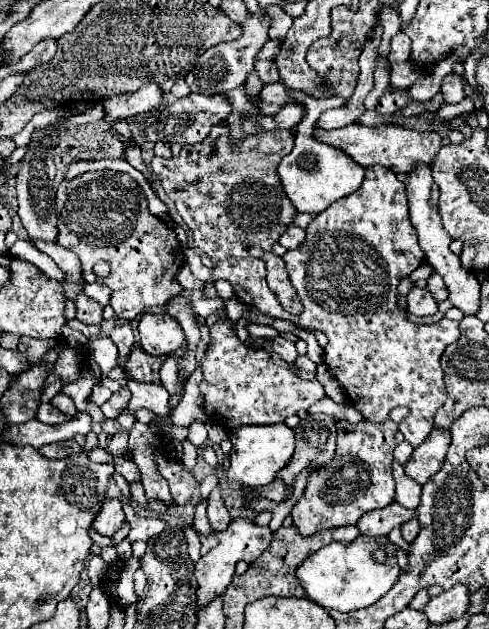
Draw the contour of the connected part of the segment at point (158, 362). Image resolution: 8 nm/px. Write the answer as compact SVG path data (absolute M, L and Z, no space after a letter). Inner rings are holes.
M133 349L131 357L127 359L127 371L131 373L133 379L141 381L141 373L149 373L149 371L159 371L163 365L165 357L151 357L147 355L143 349Z

